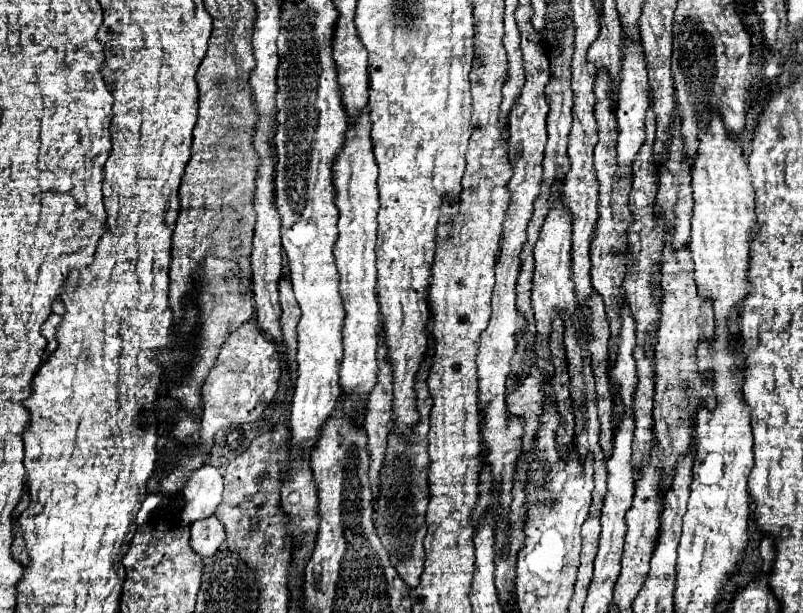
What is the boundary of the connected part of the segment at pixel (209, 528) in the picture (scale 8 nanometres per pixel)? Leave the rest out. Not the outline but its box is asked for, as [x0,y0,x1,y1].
[191,516,225,556]

